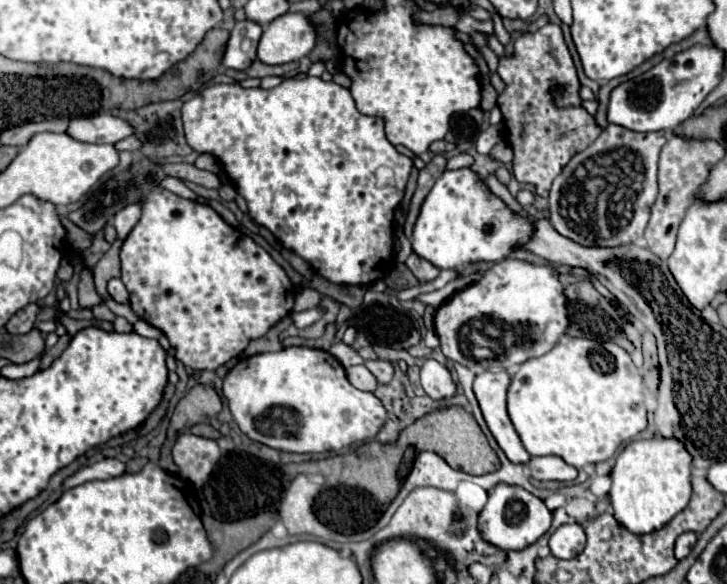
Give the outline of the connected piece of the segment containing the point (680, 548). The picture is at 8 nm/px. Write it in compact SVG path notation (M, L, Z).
M683 533L677 539L677 543L675 543L675 557L677 559L685 559L689 555L691 547L695 545L695 541L697 541L697 535L695 533Z

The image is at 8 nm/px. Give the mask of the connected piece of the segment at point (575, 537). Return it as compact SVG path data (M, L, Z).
M561 525L549 539L549 549L559 559L573 559L585 547L585 531L581 525Z

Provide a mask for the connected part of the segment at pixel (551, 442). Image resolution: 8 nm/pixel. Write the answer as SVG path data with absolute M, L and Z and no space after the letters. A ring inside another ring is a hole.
M561 337L545 355L521 363L519 371L511 379L507 407L509 417L531 457L557 455L577 469L611 459L625 441L633 439L647 427L643 377L633 365L629 353L615 343L599 343L581 337Z

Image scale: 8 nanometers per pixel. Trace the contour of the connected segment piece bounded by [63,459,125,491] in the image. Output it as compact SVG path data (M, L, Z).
M101 459L99 463L95 463L91 467L83 467L73 477L65 479L63 491L71 489L71 487L77 487L81 483L87 483L87 481L95 481L95 479L113 479L113 477L119 477L123 473L125 473L125 465L121 461L117 461L117 459Z

